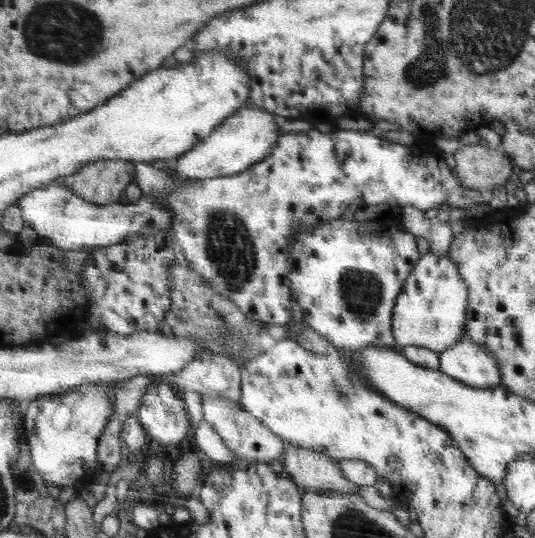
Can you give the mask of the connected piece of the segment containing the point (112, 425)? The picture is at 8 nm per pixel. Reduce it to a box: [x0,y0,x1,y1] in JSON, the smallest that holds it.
[97,416,122,473]

